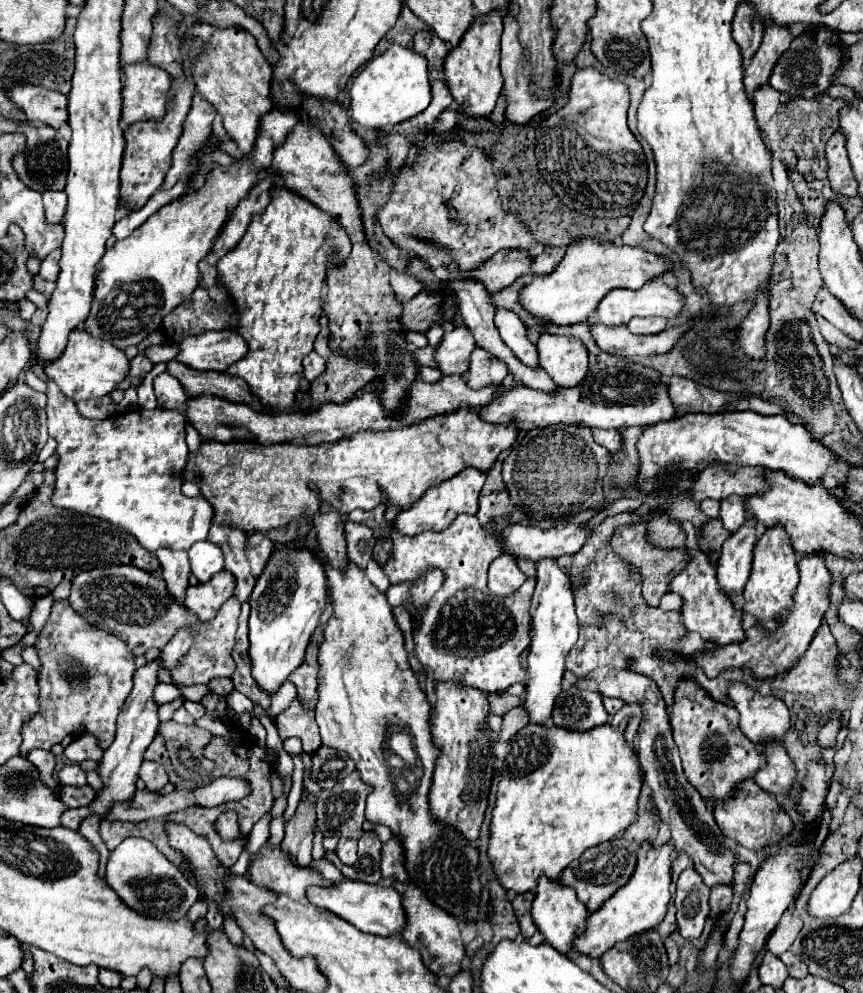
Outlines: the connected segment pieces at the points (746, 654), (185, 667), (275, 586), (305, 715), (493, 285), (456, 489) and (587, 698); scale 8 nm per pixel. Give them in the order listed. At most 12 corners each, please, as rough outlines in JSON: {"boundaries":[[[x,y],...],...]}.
{"boundaries":[[[824,552],[798,562],[794,610],[774,634],[754,626],[738,644],[690,656],[718,678],[790,672],[830,606]],[[240,602],[196,630],[176,666],[176,682],[206,684],[230,676]],[[284,544],[250,594],[252,676],[274,692],[326,600],[308,548]],[[300,698],[274,718],[280,738],[300,738],[306,753],[322,744],[314,708]],[[502,250],[468,276],[488,292],[528,274],[526,250]],[[480,470],[428,490],[392,522],[400,534],[444,530],[476,514],[486,482]],[[568,686],[554,704],[552,722],[592,730],[608,722],[596,692]]]}

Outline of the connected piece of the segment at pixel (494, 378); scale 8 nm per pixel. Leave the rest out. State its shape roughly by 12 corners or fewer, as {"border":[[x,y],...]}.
{"border":[[484,348],[470,356],[470,388],[498,386],[508,376],[504,362]]}

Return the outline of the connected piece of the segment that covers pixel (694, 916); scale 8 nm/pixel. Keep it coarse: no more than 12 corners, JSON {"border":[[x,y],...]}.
{"border":[[694,868],[676,882],[676,922],[684,938],[704,930],[710,888]]}

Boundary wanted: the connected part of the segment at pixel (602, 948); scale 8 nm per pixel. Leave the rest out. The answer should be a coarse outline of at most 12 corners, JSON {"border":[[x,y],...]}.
{"border":[[638,850],[636,870],[590,914],[576,952],[592,958],[656,928],[674,850]]}

